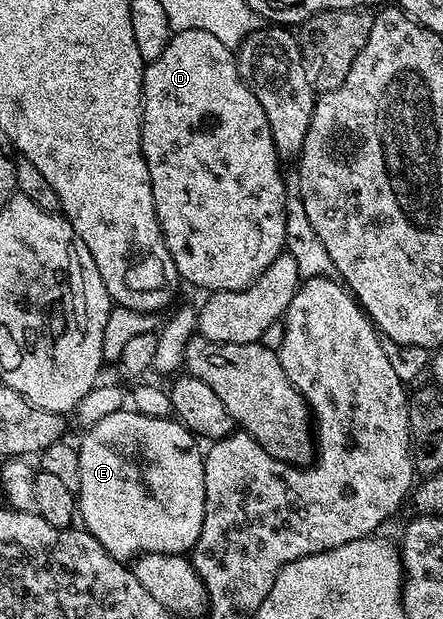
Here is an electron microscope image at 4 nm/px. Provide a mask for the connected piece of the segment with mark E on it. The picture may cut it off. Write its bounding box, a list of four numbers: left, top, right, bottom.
[76,410,206,562]

